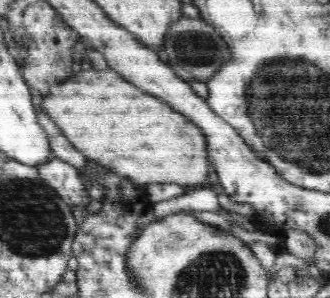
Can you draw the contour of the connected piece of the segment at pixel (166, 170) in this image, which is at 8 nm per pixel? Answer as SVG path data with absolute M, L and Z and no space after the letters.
M89 70L89 72L81 72L81 74L75 74L73 78L69 78L69 80L67 80L65 84L61 84L61 86L51 86L49 94L47 94L47 96L43 96L41 107L43 107L43 111L45 111L45 113L55 121L57 127L61 129L61 133L65 135L65 138L67 138L71 145L79 150L79 152L82 152L89 161L103 164L103 167L106 167L114 174L121 177L127 176L127 179L130 179L137 185L145 187L145 184L147 184L146 187L152 189L152 186L149 186L149 184L177 182L177 184L181 184L181 186L195 188L197 186L189 186L189 184L201 184L201 182L205 182L205 180L207 180L211 164L209 157L207 157L207 137L203 136L203 131L201 131L193 121L183 118L183 114L175 112L173 108L169 108L167 104L163 104L159 98L155 98L155 96L149 96L149 94L141 92L137 86L129 84L127 80L123 80L123 78L121 78L117 72L113 72L113 70L103 70L103 72L101 72L101 70L97 70L97 72L95 72L95 70Z

